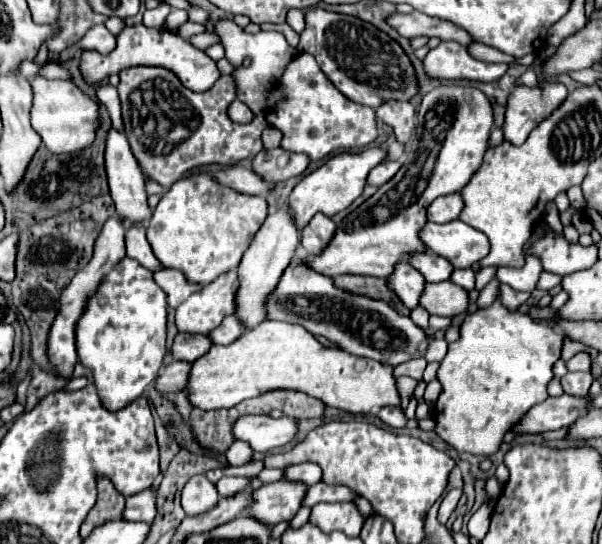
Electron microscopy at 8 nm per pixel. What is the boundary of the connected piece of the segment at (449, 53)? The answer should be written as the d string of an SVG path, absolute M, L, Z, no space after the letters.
M441 42L437 48L429 50L423 60L423 68L431 78L439 80L495 82L505 74L507 64L481 62L471 58L467 48L459 42Z

